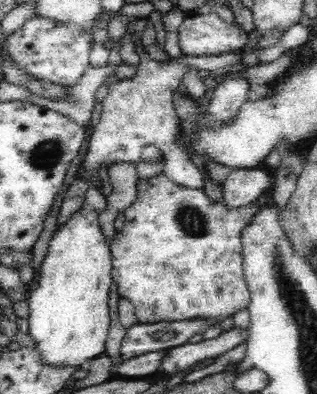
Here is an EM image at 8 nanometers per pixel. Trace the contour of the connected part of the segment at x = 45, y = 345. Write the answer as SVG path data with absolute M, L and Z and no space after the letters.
M89 205L83 207L84 215L73 217L71 220L67 220L63 227L53 235L48 247L48 252L41 263L40 276L37 281L38 287L35 291L32 291L31 299L28 299L28 306L31 309L31 315L29 315L29 325L26 332L37 341L37 345L32 349L36 355L38 355L38 363L42 367L80 367L87 360L95 359L106 350L106 341L110 330L109 305L107 299L109 299L109 289L111 289L111 283L113 283L112 269L113 269L113 256L110 255L110 245L106 241L103 234L101 224L99 224L99 212L91 208Z

